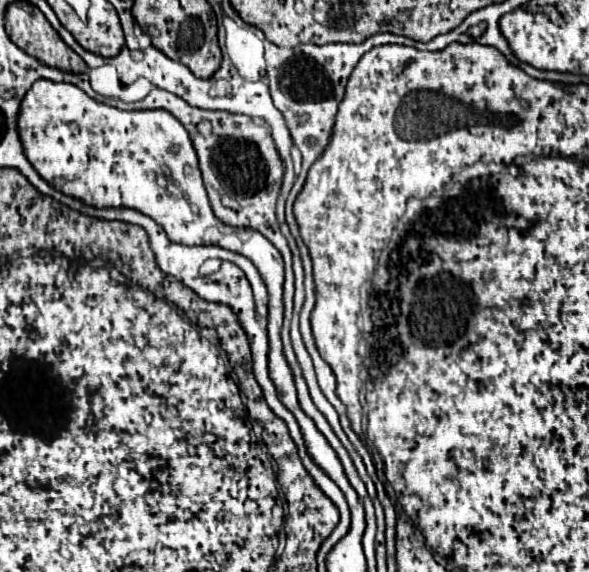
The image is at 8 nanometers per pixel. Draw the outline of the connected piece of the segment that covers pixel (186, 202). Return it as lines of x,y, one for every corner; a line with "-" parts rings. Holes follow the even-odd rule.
38,79
26,93
18,117
18,133
24,153
44,179
52,179
52,187
72,195
86,205
96,207
130,207
150,215
170,237
184,245
218,245
248,257
260,271
268,289
268,369
280,401
294,413
300,423
308,453
326,469
344,469
336,451
316,429
314,421
300,409
292,369
282,353
282,283
284,261
280,251
258,231
246,227
230,227
222,223
210,207
192,141
182,123
164,109
122,111
106,103
98,103
82,89
70,83
-
170,145
180,145
178,153
168,153
-
170,157
170,191
158,183

